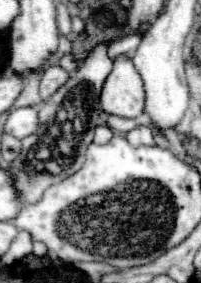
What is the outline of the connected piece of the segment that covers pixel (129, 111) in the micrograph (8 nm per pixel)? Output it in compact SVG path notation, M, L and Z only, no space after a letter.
M127 56L113 60L113 70L101 90L101 108L107 114L137 118L145 106L145 90L139 72Z

